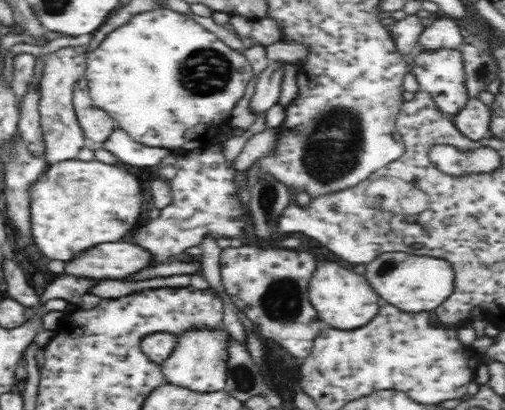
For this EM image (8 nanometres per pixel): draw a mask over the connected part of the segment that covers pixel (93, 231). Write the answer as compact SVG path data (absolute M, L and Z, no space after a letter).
M75 159L52 164L38 178L30 193L32 227L36 243L49 260L61 260L65 264L73 262L83 252L99 244L123 240L131 230L137 228L137 222L141 218L141 208L143 208L143 194L135 175L97 160Z

